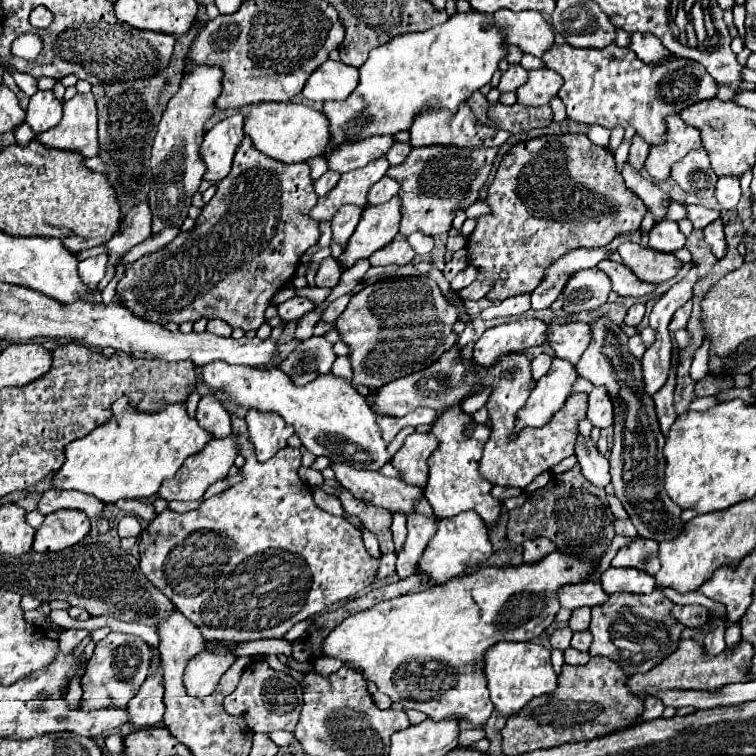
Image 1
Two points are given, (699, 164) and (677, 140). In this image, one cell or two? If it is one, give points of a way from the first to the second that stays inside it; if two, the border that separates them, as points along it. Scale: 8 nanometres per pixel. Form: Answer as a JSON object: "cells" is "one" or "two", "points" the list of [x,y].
{"cells":"two","points":[[670,177],[671,167],[676,162],[683,159],[689,151],[702,148]]}

